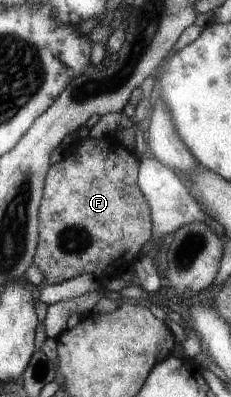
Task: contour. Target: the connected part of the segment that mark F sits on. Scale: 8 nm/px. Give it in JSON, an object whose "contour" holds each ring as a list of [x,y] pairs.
{"contour":[[[114,135],[101,136],[101,138],[86,137],[79,139],[79,144],[75,146],[73,152],[69,152],[67,156],[56,157],[51,161],[49,170],[47,170],[43,180],[43,194],[41,202],[39,202],[39,208],[37,208],[38,238],[32,260],[32,266],[37,266],[39,272],[43,274],[46,285],[59,284],[84,273],[93,275],[97,280],[112,279],[133,268],[134,262],[141,257],[141,248],[151,238],[151,228],[153,226],[147,200],[145,200],[145,196],[141,194],[141,190],[137,187],[139,164],[139,159],[133,151],[124,147]]]}

